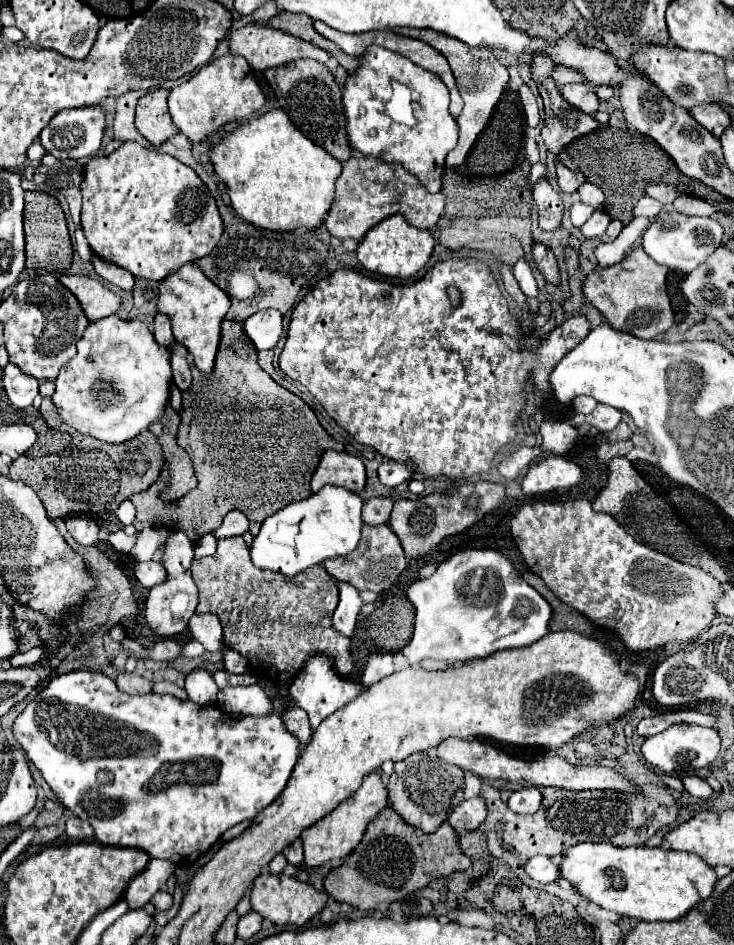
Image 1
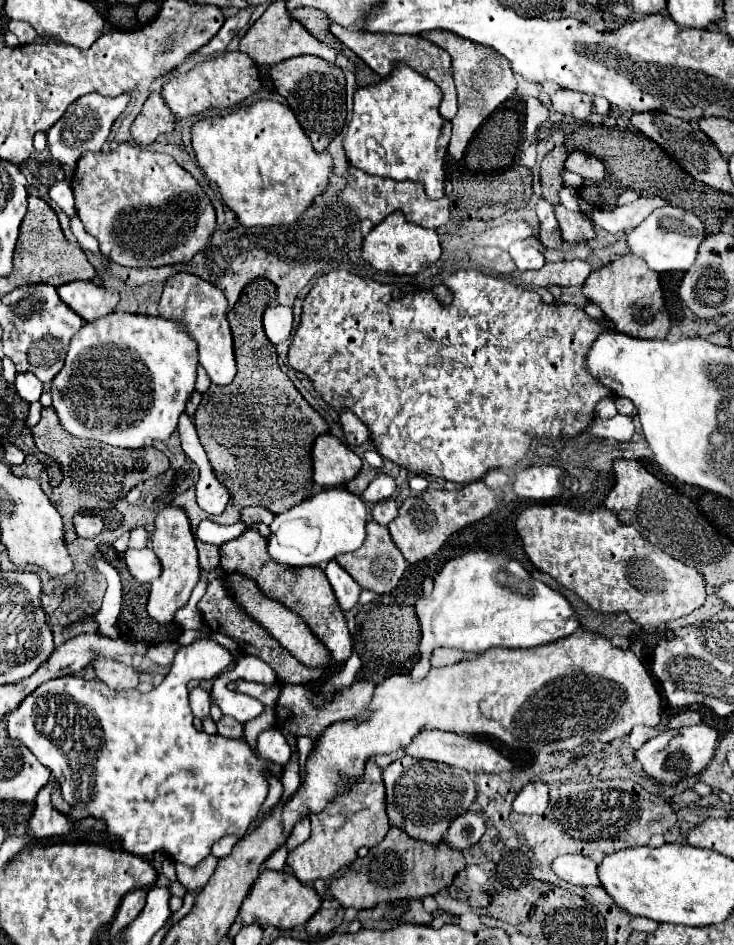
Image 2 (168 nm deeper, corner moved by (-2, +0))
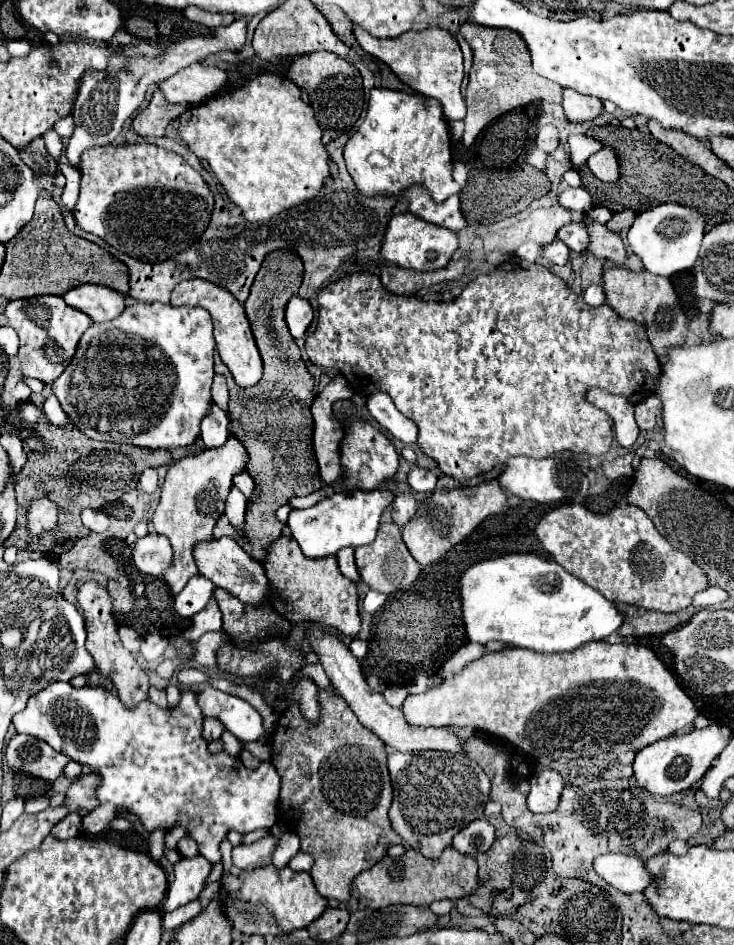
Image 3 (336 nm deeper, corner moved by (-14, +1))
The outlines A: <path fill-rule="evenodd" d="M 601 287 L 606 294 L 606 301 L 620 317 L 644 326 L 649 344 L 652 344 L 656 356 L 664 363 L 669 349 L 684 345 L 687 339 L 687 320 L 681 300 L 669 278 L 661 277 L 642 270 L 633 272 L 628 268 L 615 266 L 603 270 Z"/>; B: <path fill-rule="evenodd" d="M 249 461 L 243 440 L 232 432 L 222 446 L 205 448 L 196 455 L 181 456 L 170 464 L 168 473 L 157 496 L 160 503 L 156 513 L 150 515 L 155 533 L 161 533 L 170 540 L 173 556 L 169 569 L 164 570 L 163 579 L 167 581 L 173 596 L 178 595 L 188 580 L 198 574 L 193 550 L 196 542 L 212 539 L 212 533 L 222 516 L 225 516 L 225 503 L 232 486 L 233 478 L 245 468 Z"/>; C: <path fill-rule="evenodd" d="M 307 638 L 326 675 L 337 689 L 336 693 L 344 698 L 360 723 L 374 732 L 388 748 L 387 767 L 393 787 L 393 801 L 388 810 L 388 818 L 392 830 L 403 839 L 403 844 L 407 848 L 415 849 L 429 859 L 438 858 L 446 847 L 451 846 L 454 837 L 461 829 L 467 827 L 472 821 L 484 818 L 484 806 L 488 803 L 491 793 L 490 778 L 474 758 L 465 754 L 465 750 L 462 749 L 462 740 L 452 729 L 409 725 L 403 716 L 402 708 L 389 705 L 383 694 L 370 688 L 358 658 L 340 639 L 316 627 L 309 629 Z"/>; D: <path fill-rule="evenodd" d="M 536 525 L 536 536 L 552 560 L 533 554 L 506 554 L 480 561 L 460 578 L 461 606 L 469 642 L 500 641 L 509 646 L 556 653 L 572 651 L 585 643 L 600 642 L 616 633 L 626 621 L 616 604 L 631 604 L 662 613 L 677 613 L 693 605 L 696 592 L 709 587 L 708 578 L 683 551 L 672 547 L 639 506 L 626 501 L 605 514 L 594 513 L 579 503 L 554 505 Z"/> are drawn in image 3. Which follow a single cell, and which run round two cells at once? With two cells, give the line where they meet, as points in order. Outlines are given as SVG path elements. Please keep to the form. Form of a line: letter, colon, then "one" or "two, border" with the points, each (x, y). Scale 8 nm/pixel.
A: one
B: one
C: two, border (388, 751), (414, 752), (433, 749), (464, 753)
D: two, border (552, 560), (561, 564), (569, 572), (598, 590), (615, 604)

